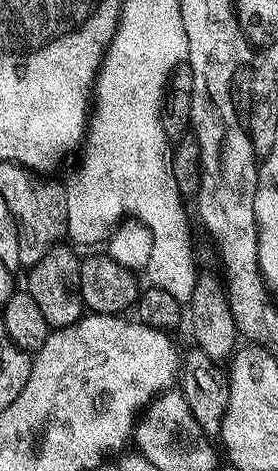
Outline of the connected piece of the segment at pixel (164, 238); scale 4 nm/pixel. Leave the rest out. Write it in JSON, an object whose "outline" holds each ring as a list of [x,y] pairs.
{"outline":[[[138,18],[132,32],[118,30],[115,34],[98,73],[96,105],[84,139],[85,145],[80,150],[82,167],[70,186],[65,187],[66,233],[71,243],[94,246],[97,242],[105,243],[124,220],[142,222],[152,232],[152,240],[158,238],[158,250],[152,250],[152,258],[162,258],[158,266],[182,266],[182,278],[154,278],[149,285],[164,288],[164,292],[170,293],[176,301],[186,304],[199,286],[200,278],[194,268],[195,255],[186,258],[186,248],[192,244],[192,236],[190,232],[182,234],[182,222],[188,218],[188,214],[182,210],[184,197],[172,174],[172,150],[160,124],[166,81],[180,63],[182,61],[174,58],[174,18]]]}

